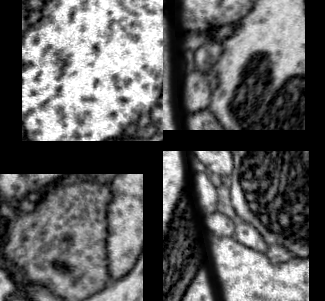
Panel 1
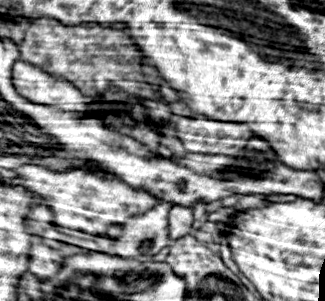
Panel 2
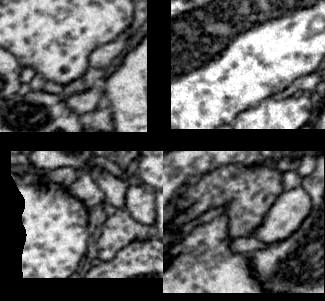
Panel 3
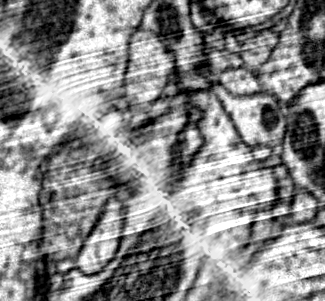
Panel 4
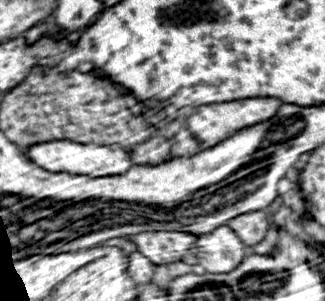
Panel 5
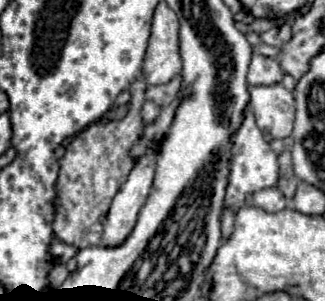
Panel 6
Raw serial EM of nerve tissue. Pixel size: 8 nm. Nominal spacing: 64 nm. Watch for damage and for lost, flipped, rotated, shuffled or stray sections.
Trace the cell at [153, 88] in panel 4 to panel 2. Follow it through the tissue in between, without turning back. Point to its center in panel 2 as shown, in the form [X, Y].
[199, 134]

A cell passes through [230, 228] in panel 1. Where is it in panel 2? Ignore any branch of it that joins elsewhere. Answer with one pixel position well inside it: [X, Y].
[40, 217]

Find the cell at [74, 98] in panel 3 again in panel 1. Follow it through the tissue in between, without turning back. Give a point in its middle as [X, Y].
[246, 235]

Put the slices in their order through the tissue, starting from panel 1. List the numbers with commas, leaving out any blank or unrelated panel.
1, 5, 6, 2, 4, 3

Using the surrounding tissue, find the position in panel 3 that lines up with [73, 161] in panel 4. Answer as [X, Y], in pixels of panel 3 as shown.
[191, 206]

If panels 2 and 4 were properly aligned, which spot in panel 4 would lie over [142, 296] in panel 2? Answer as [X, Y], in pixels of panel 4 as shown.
[317, 114]

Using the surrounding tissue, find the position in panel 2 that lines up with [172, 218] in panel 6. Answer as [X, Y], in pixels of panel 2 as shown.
[40, 133]

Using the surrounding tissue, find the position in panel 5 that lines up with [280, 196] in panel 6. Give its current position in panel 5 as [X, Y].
[142, 276]

